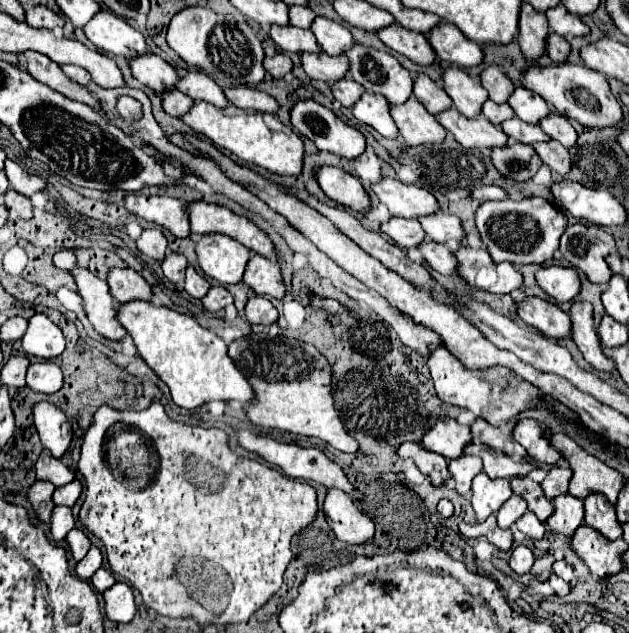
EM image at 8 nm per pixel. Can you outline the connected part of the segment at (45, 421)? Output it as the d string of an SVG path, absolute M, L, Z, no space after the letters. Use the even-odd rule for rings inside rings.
M48 401L36 403L32 407L32 413L34 413L36 431L40 435L44 449L48 449L52 457L60 459L72 441L72 427L66 415ZM62 429L64 429L64 437L62 437Z

